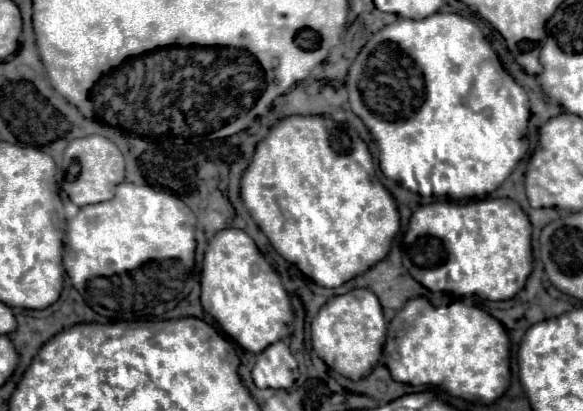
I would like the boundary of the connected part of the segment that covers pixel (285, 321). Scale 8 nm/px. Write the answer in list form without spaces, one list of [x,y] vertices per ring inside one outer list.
[[[220,230],[208,246],[208,252],[204,256],[204,266],[202,266],[202,308],[204,312],[208,312],[210,316],[216,318],[216,322],[220,324],[220,328],[234,340],[238,342],[246,352],[252,354],[260,354],[264,348],[268,348],[270,344],[288,338],[290,336],[290,322],[292,322],[292,304],[288,298],[288,292],[282,286],[282,280],[278,276],[278,272],[266,262],[266,258],[260,254],[260,250],[256,248],[254,240],[244,232],[244,230]]]

